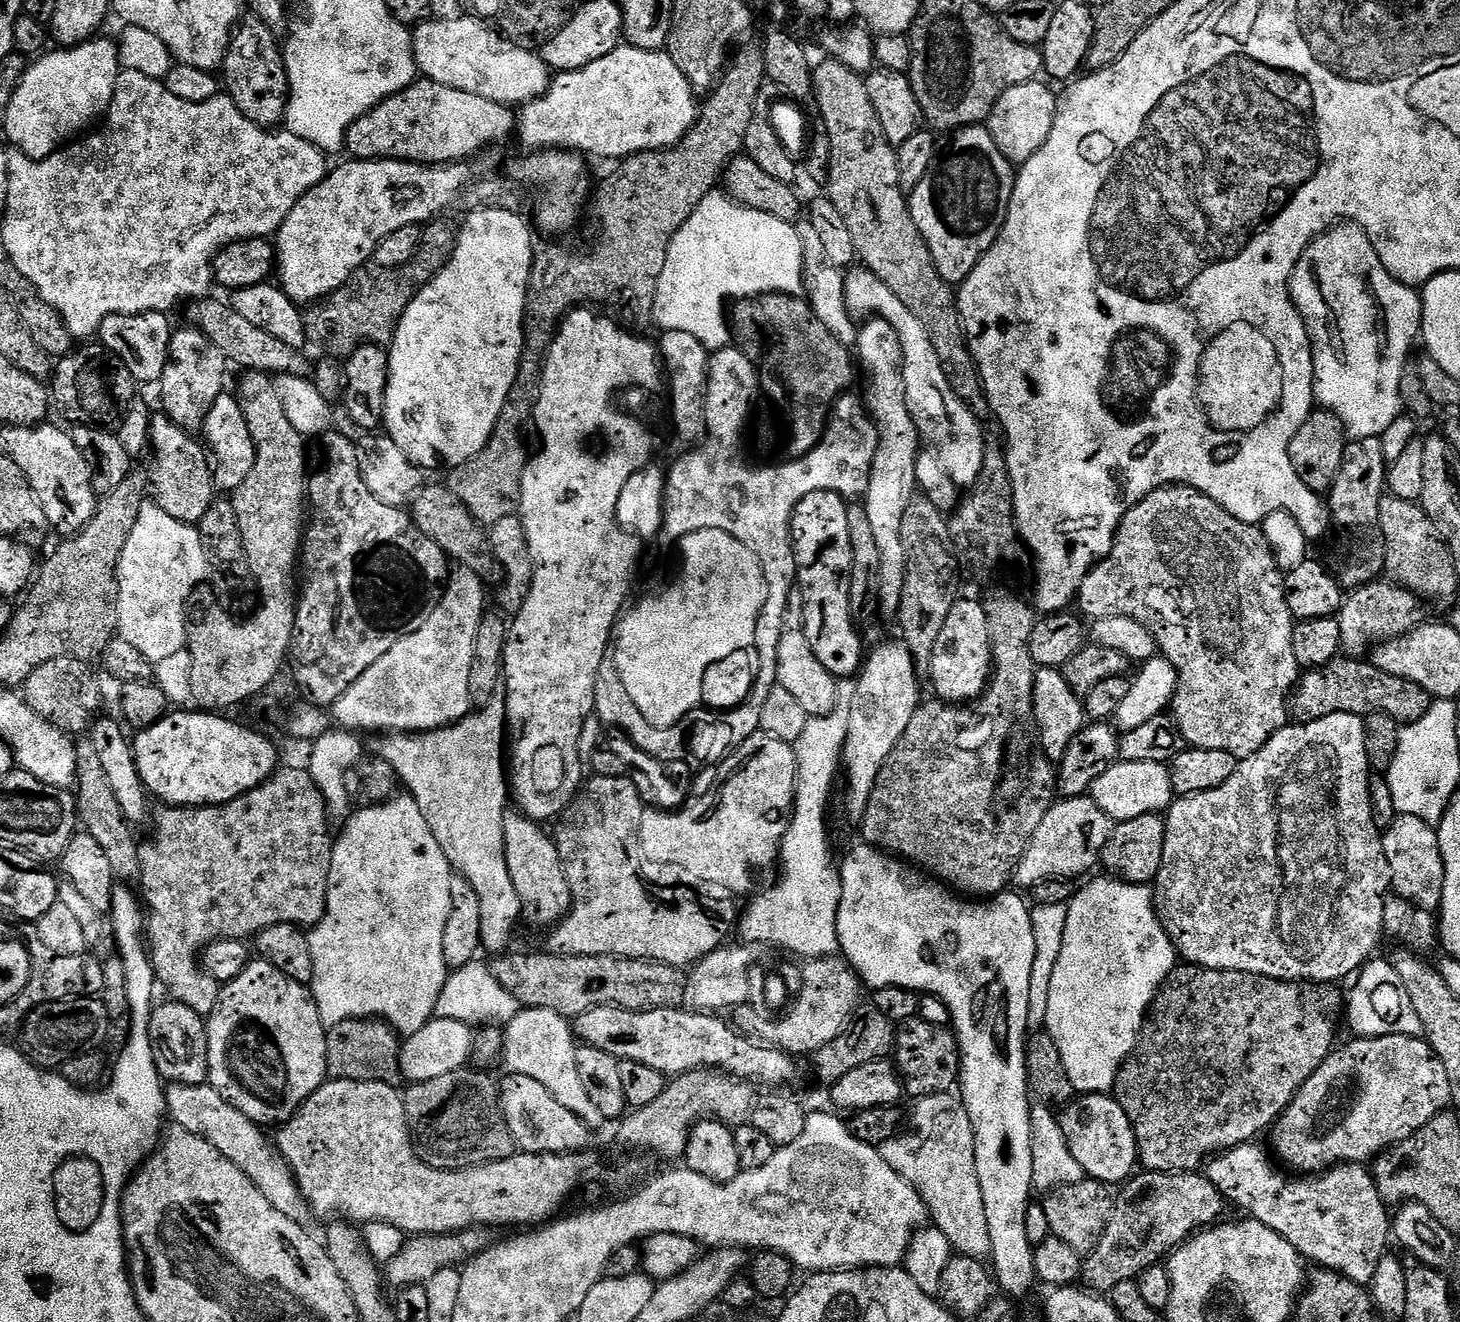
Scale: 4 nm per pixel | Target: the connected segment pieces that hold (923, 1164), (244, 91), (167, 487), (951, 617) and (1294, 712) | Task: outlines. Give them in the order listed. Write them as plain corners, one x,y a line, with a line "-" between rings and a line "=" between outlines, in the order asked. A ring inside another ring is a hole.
943,1092
942,1094
934,1094
933,1096
921,1096
915,1101
916,1104
912,1108
912,1117
907,1117
907,1130
901,1131
899,1134
892,1136
885,1144
879,1145
878,1151
882,1159
886,1162
886,1166
890,1166
890,1170
897,1172
900,1177
910,1186
914,1186
914,1190
922,1198
922,1202
928,1207
928,1215
931,1223
938,1230
942,1230
942,1234
946,1234
946,1238
952,1243
953,1249
961,1256
975,1256
977,1258
987,1257
990,1253
990,1226
986,1226
986,1216
981,1206
981,1187
978,1186
978,1170
976,1169
976,1155
974,1154
974,1126
970,1122
970,1114
966,1114
966,1106
959,1095
952,1092
=
249,15
232,34
232,40
224,55
222,65
222,84
226,94
260,128
269,130
284,120
284,111
288,105
288,75
284,65
284,54
278,38
257,16
=
158,414
152,416
152,431
150,433
150,448
156,452
156,461
150,467
150,496
170,518
174,518
183,524
199,525
200,519
210,510
212,501
217,499
218,489
212,479
212,466
209,453
205,445
199,439
195,440
193,433
186,428
179,428
177,424
170,419
167,414
=
961,598
950,610
938,642
934,642
930,683
941,701
957,706
975,702
988,686
992,674
992,639
988,633
988,619
979,599
=
1337,658
1326,666
1313,668
1301,675
1290,696
1290,716
1293,721
1307,722
1326,718
1335,712
1365,717
1369,711
1381,712
1397,725
1413,724
1432,704
1433,697
1414,682
1394,678
1363,659

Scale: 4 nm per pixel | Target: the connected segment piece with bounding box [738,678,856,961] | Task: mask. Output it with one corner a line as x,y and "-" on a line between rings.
841,679
836,690
834,710
825,716
809,718
802,734
796,739
796,803
792,805
788,833
780,845
778,857
778,868
784,871
784,877
773,888
766,889
764,893
761,891
747,901
748,909
742,912
738,920
740,940
745,945
773,944
796,956
804,956
805,961
832,958
840,952
836,919
842,886
837,865
832,865
825,821
828,818
832,782
842,768
842,753
846,734
850,730
850,710
855,689
851,679

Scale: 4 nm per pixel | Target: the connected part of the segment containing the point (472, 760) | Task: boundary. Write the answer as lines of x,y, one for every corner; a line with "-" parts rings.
498,691
494,694
494,698
490,698
490,702
484,708
476,708
468,713
468,715
457,720
454,724
447,724
445,728
436,728
433,732
413,732
411,734
392,734
380,744
379,759
390,762
390,766
394,766
396,771
396,779
401,785
406,787
407,795
414,798
414,802
418,802
418,810
422,810
422,818
426,818
426,826
430,826
430,830
434,830
434,838
438,838
438,846
442,846
442,854
446,854
446,858
452,864
452,871
455,875
466,878
466,882
470,882
470,886
474,886
474,891
478,893
478,902
482,909
482,938
480,939
483,951
491,954
504,954
513,947
512,935
516,932
516,920
521,919
520,903
518,902
518,890
514,890
514,881
510,879
510,870
506,866
506,850
504,849
504,814
510,804
510,784
506,779
506,721
508,715
504,709
504,693

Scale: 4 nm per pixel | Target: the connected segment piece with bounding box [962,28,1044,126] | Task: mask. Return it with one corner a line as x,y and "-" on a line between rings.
999,28
992,38
984,38
978,48
974,50
974,82
976,82
976,90
972,92
972,98
968,96
965,106
962,108
962,117
966,123
976,126
983,125
987,121
988,115
992,113
992,107
998,102
998,98
1002,98
1002,94
1006,90
1010,90
1019,84
1030,84
1037,79
1036,75
1044,72
1044,58
1039,47
1023,44
1022,42
1006,42
1002,50
998,50
996,54
990,50
998,44
1002,44
1004,40
1004,31

